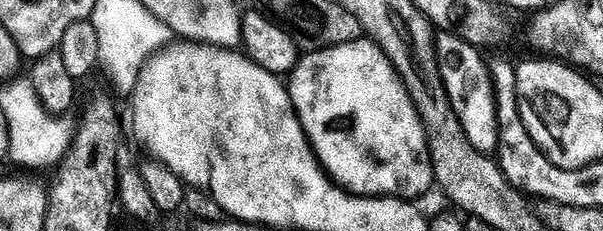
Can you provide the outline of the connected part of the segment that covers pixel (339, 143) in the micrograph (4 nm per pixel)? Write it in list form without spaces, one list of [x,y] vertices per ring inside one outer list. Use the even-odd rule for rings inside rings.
[[[362,37],[351,41],[347,45],[335,45],[331,49],[322,51],[310,51],[302,54],[297,60],[297,68],[293,74],[288,76],[287,86],[289,96],[293,102],[293,107],[297,111],[299,121],[303,125],[305,135],[309,138],[309,143],[317,154],[317,160],[325,169],[325,174],[333,180],[339,187],[344,187],[350,195],[364,195],[366,197],[392,197],[417,201],[420,195],[425,195],[429,191],[429,186],[434,186],[433,166],[429,160],[429,146],[425,140],[425,130],[421,124],[421,119],[417,116],[417,110],[413,104],[413,98],[407,93],[401,78],[397,76],[396,69],[391,65],[391,61],[381,52],[381,48],[368,37]]]

